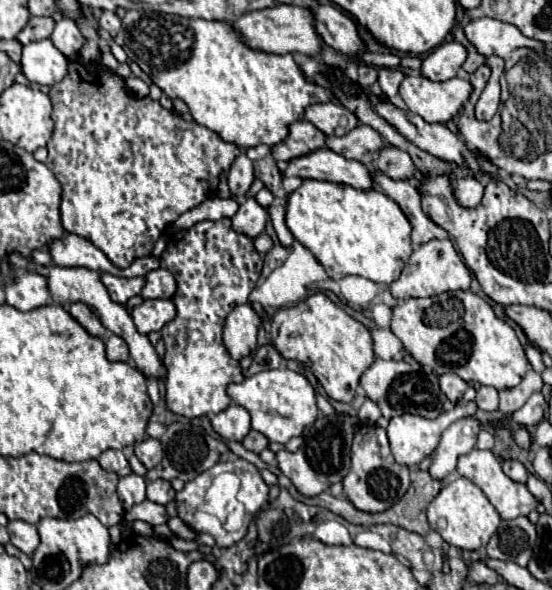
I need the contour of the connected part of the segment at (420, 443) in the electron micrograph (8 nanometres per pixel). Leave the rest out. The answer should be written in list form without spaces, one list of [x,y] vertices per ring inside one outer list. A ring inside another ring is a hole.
[[[457,403],[453,411],[445,411],[441,417],[433,421],[409,413],[393,417],[387,427],[387,437],[395,461],[407,467],[419,465],[427,455],[435,451],[443,429],[447,429],[453,421],[467,415],[469,415],[467,405]]]

